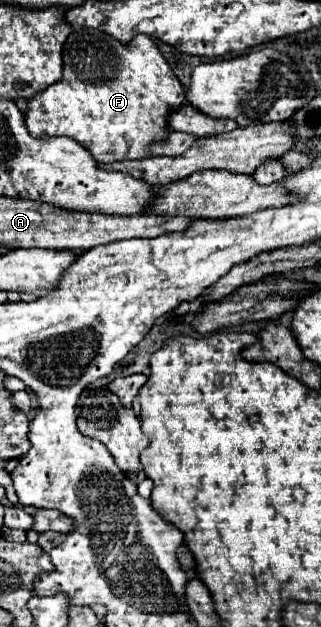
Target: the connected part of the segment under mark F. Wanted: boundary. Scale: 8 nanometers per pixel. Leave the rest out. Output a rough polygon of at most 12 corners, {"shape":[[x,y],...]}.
{"shape":[[72,31],[32,137],[142,159],[184,87],[148,35]]}

